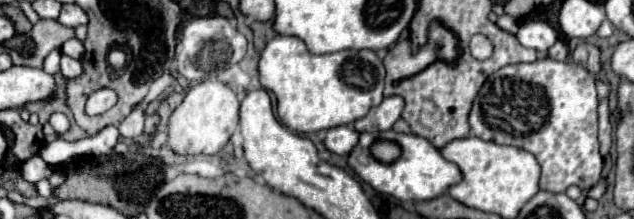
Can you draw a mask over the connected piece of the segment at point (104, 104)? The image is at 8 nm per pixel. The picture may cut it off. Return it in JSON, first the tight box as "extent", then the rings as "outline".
{"extent":[85,88,117,116],"outline":[[[101,88],[101,90],[93,92],[93,94],[87,98],[85,112],[87,112],[89,116],[95,116],[95,114],[103,114],[103,112],[107,112],[107,110],[113,108],[113,104],[117,102],[115,96],[117,96],[117,94],[115,94],[111,88]]]}

